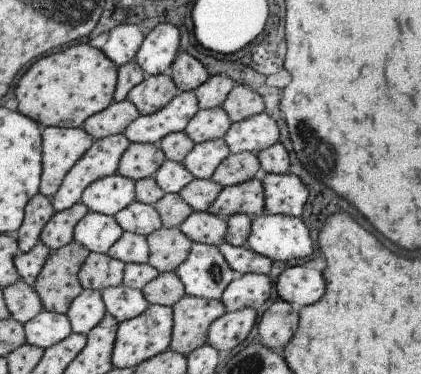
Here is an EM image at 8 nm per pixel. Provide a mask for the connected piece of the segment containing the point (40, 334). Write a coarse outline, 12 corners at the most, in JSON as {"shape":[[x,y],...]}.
{"shape":[[42,311],[23,324],[25,342],[45,350],[70,335],[65,314]]}

